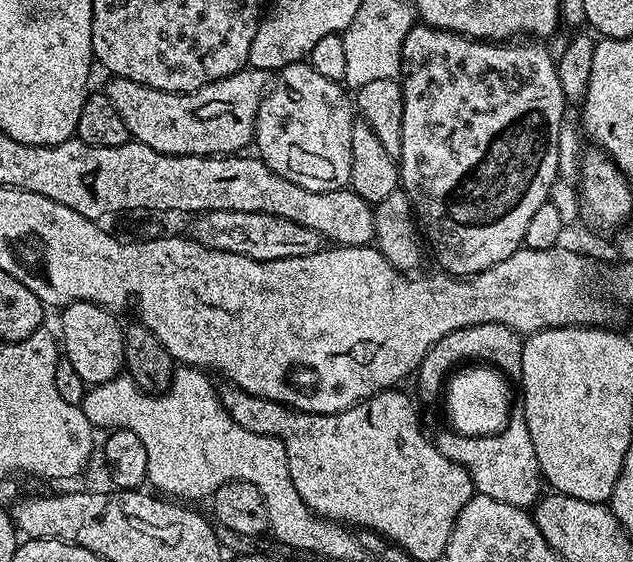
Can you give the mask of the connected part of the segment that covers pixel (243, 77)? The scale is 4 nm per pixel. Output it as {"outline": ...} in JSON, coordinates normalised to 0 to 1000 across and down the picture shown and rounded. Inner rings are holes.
{"outline":[[[390,119],[297,165],[248,162],[229,155],[229,148],[210,148],[210,141],[180,133],[167,141],[169,153],[161,153],[160,162],[185,190],[185,205],[191,205],[212,249],[261,276],[306,279],[382,274],[389,267],[384,263],[398,256],[409,185],[425,151],[423,125]]]}

